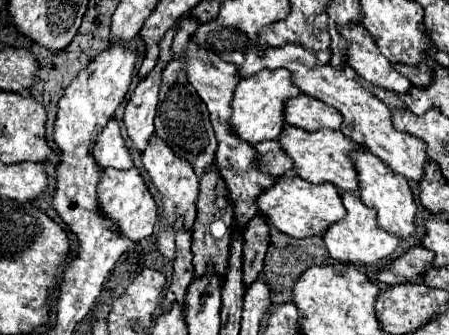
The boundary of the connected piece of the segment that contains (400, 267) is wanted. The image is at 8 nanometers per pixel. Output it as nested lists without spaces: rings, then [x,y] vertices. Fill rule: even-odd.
[[[409,247],[401,257],[391,261],[387,267],[379,269],[373,277],[381,283],[387,285],[397,285],[397,283],[419,283],[421,273],[425,267],[429,267],[433,261],[433,253],[427,251],[425,247]]]

